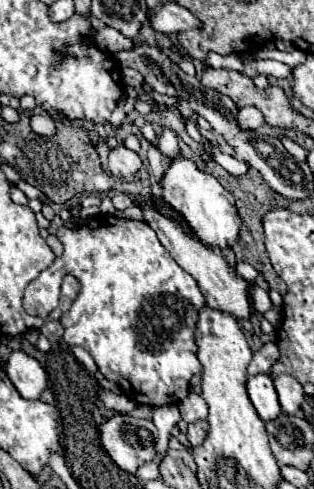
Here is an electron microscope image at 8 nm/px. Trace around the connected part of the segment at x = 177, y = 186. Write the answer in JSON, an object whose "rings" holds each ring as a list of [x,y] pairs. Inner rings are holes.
{"rings":[[[178,157],[170,161],[170,167],[162,179],[162,189],[164,189],[164,201],[178,211],[186,223],[192,229],[192,237],[210,249],[218,247],[222,253],[226,253],[230,247],[234,247],[238,239],[238,231],[242,227],[242,219],[236,211],[234,205],[234,195],[228,193],[216,177],[200,171],[192,161]]]}

